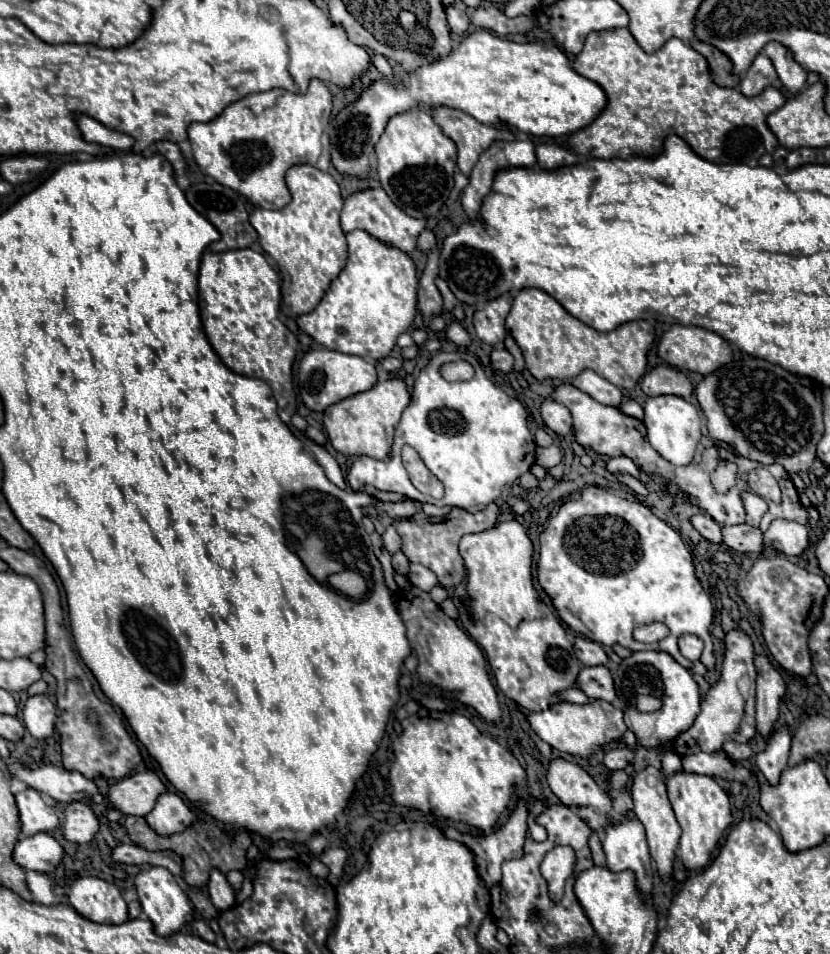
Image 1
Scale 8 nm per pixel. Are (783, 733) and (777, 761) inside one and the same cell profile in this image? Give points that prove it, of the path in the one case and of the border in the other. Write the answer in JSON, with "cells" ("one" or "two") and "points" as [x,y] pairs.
{"cells":"one","points":[[781,748]]}

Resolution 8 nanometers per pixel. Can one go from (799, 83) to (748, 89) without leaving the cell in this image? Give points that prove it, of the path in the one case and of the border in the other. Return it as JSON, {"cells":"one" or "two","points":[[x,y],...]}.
{"cells":"two","points":[[762,53],[764,53],[771,60],[771,63],[773,64],[775,71],[777,72],[778,78]]}

